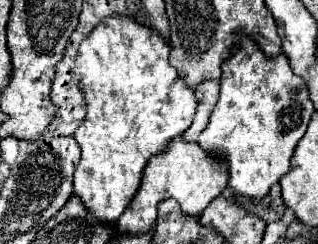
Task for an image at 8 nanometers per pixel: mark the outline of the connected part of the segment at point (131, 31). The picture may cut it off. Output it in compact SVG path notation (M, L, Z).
M110 16L102 20L78 48L74 74L82 86L88 114L84 124L76 130L82 160L74 172L74 194L94 214L94 218L108 224L116 222L130 206L140 188L148 160L162 154L174 138L182 136L190 128L194 120L198 106L194 90L178 78L178 72L168 62L168 54L170 44L164 42L162 36L124 16Z

